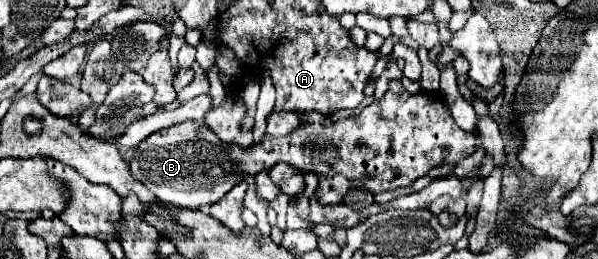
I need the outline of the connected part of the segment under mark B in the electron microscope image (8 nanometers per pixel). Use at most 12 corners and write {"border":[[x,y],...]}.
{"border":[[398,79],[360,115],[242,149],[184,121],[130,173],[162,203],[210,207],[280,161],[322,205],[382,193],[476,151],[440,95]]}

